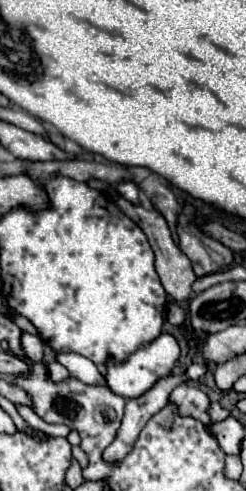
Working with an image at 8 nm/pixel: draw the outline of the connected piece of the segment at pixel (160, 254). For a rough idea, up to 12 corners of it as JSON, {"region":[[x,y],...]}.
{"region":[[117,199],[143,229],[167,295],[187,301],[197,281],[157,209]]}

